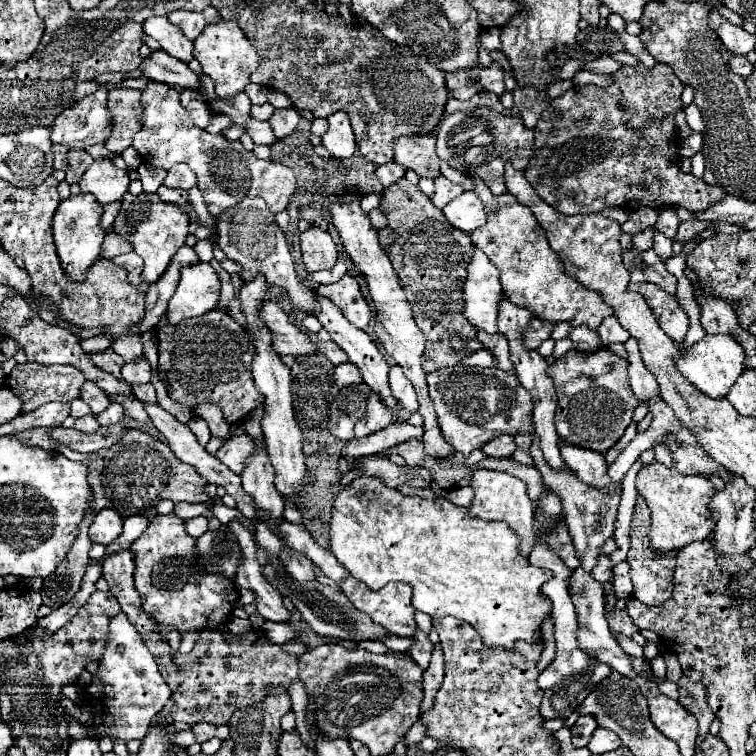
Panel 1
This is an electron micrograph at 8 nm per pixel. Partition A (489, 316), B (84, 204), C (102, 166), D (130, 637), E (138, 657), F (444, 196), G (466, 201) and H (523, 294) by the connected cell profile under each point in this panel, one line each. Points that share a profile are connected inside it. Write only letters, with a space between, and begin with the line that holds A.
A
B
C
D E
F
G
H

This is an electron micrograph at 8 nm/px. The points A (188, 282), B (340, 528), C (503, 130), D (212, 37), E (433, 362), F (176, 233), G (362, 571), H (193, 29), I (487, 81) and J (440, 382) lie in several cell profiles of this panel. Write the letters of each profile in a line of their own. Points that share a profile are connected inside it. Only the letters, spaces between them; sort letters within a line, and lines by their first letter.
A
B G
C
D
E
F
H
I
J

